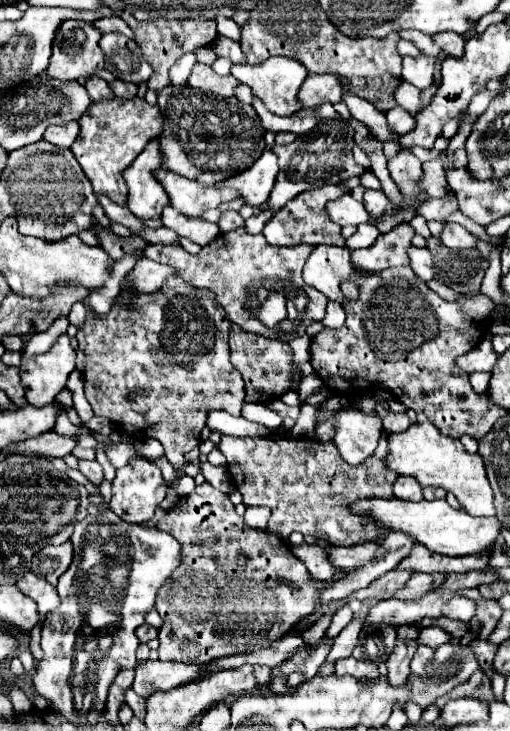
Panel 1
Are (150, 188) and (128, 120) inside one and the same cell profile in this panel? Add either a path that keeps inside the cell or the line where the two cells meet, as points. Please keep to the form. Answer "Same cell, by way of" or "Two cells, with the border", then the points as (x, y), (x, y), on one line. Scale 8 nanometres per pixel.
Two cells, with the border (127, 205), (129, 188), (125, 178), (123, 178), (123, 172), (131, 166), (151, 140), (159, 139)

